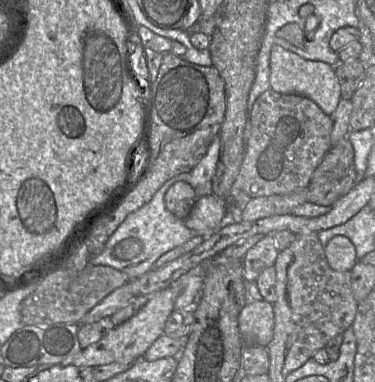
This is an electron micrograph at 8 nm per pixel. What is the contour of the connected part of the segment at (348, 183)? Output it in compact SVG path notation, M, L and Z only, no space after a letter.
M345 137L329 148L314 170L307 187L307 202L320 206L332 206L337 199L353 189L356 185L356 175L354 149L348 137Z

